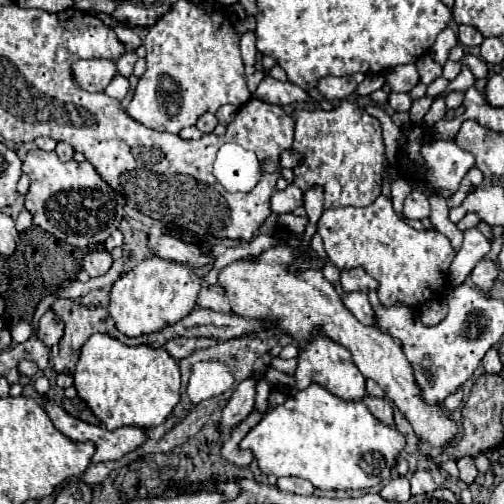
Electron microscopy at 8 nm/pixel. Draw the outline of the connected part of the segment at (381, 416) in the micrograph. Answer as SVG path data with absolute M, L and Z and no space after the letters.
M365 397L363 403L369 407L369 411L371 411L383 425L395 427L395 421L393 421L393 407L391 407L391 403L389 403L385 397L383 397L383 399Z

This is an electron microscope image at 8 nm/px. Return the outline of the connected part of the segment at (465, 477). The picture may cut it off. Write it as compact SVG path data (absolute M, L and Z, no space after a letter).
M461 457L457 461L457 469L459 469L459 479L465 481L465 483L475 481L475 477L479 473L477 467L475 467L475 463L473 463L473 457Z

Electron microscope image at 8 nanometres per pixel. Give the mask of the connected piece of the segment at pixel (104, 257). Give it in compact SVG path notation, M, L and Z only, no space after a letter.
M95 251L95 253L87 253L87 257L83 259L83 269L91 275L91 277L99 277L105 275L113 265L113 257L109 251Z

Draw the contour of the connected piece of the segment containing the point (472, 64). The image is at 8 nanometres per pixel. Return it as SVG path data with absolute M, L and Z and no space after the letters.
M465 53L463 59L461 59L461 63L465 63L465 65L469 67L469 71L471 71L477 79L485 79L487 73L489 73L485 61L481 61L479 57L475 57L475 55L471 55L471 53Z

